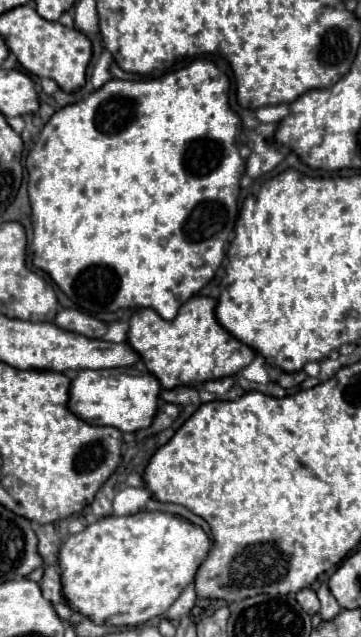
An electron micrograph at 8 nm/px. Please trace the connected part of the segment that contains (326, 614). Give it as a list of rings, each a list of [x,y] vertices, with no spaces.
[[[323,582],[321,584],[321,588],[317,590],[317,596],[319,596],[319,600],[321,600],[321,618],[323,620],[331,620],[331,618],[335,618],[337,614],[339,614],[339,610],[341,610],[341,606],[337,604],[337,600],[333,598],[333,594],[329,592],[329,588],[327,588],[327,584]]]

